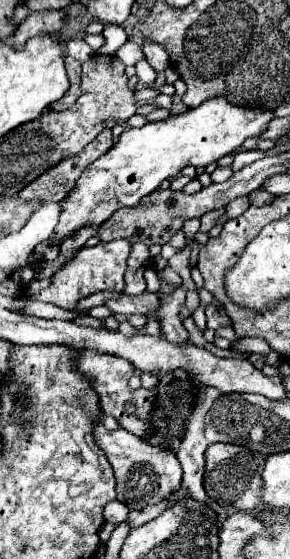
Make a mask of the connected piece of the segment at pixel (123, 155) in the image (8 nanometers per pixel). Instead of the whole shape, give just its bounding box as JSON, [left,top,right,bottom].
[48,99,274,243]

